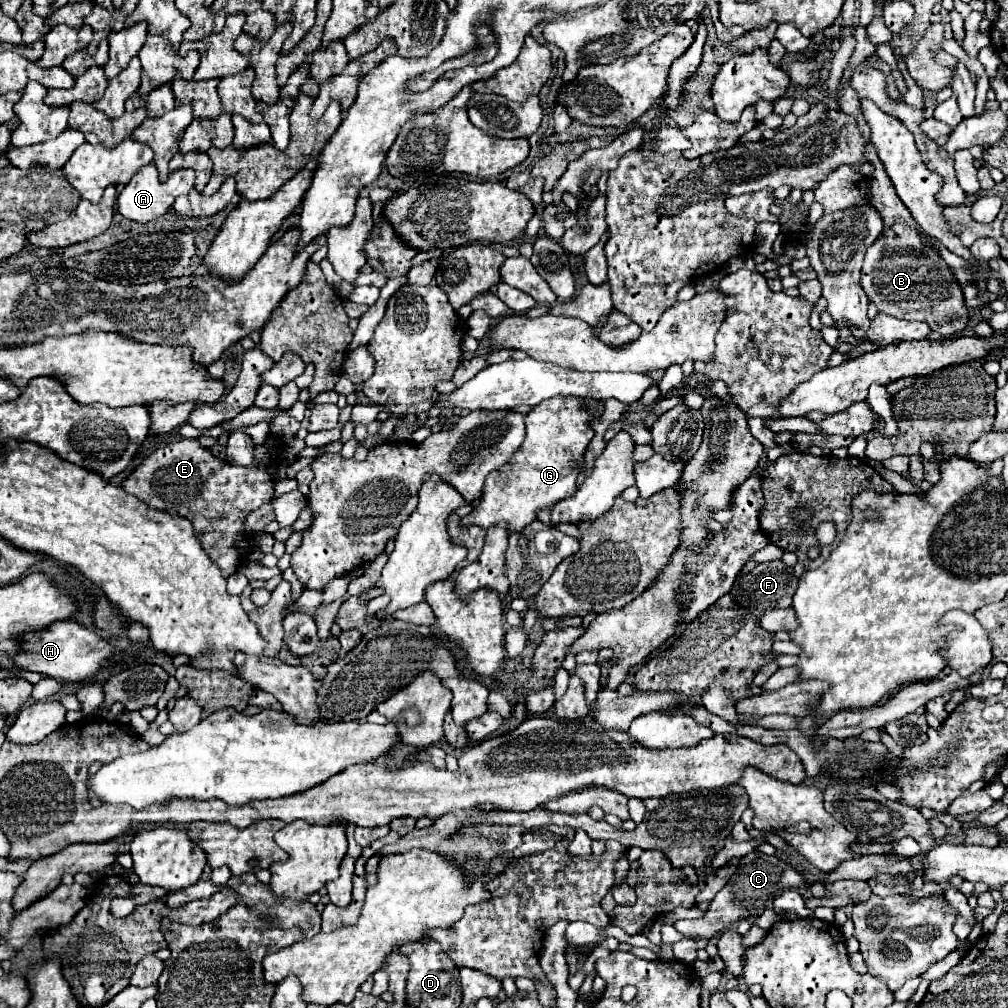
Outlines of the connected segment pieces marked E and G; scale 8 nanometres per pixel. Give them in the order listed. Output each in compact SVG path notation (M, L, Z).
M180 439L146 457L122 481L122 487L138 499L144 499L144 503L150 507L192 521L194 533L202 539L202 547L206 549L208 557L220 567L222 577L230 577L234 571L238 571L240 565L240 553L234 543L242 533L246 515L272 501L274 483L270 467L276 463L278 457L264 445L254 447L252 467L236 467L216 459L210 449L198 443L198 439Z
M552 397L532 407L524 417L526 439L514 457L486 477L482 497L474 505L472 513L462 519L462 525L478 525L488 529L500 521L508 523L510 533L516 533L536 519L536 509L552 507L556 501L572 497L576 493L576 477L580 473L580 459L584 457L592 431L594 415L578 397Z

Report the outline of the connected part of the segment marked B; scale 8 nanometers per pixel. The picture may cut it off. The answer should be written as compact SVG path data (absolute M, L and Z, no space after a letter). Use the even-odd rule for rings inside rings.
M896 221L890 229L884 229L882 235L868 247L860 285L864 287L868 299L876 305L878 313L886 313L896 319L922 321L934 331L950 325L950 335L968 327L968 307L954 273L924 233L904 221Z

